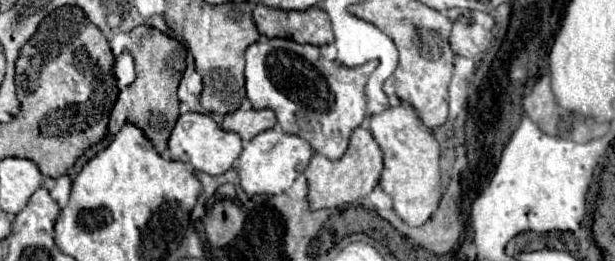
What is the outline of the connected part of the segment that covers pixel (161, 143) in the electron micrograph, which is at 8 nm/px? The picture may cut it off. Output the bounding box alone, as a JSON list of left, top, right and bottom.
[72,26,187,180]

